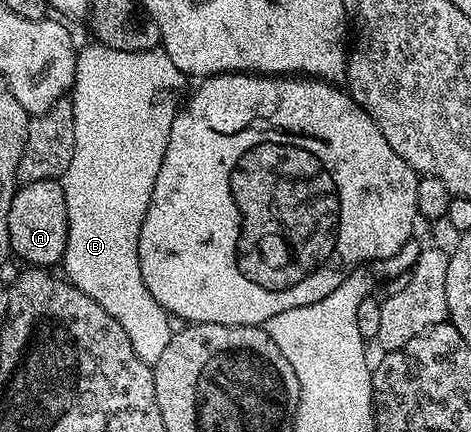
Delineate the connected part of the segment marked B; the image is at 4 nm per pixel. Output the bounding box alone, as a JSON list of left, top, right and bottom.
[60,42,188,365]

